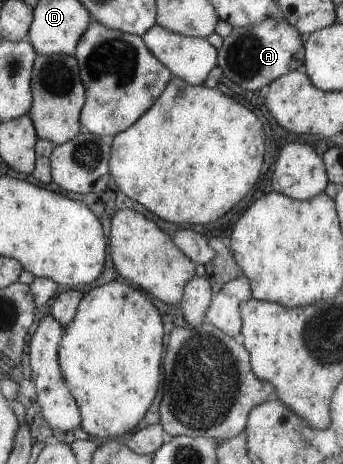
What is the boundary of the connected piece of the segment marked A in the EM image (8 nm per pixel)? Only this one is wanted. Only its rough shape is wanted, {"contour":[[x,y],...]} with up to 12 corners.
{"contour":[[269,17],[223,38],[223,76],[256,92],[300,70],[299,30]]}

